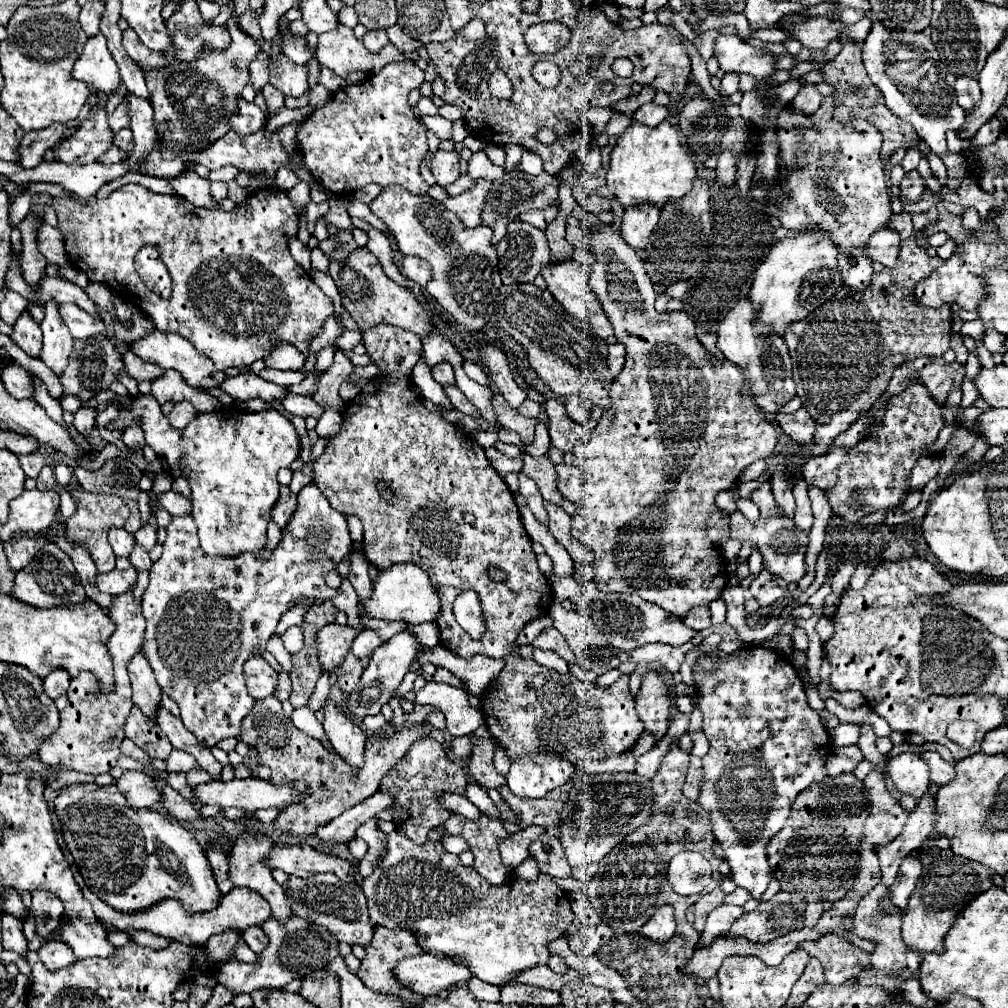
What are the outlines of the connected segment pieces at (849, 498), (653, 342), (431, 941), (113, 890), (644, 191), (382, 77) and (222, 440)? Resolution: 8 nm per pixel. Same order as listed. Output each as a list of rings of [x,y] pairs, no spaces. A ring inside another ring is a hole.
[[[912,380],[906,392],[890,398],[882,424],[872,430],[872,436],[852,448],[832,448],[828,454],[808,460],[804,480],[828,492],[832,512],[854,524],[878,510],[898,510],[906,502],[912,468],[918,458],[928,456],[928,446],[936,442],[944,422],[942,408],[934,404],[920,380]]]
[[[582,220],[580,226],[586,232],[586,236],[590,238],[588,250],[596,256],[596,262],[588,268],[588,286],[596,294],[596,298],[600,300],[604,314],[612,322],[612,328],[616,332],[618,342],[622,342],[626,346],[628,354],[626,354],[626,364],[624,364],[622,372],[616,376],[616,380],[610,388],[612,408],[606,410],[602,414],[602,418],[598,420],[598,426],[588,430],[586,436],[580,438],[576,442],[576,446],[572,448],[574,466],[582,472],[582,478],[584,478],[584,494],[576,502],[576,514],[572,516],[572,536],[594,550],[596,560],[594,560],[592,568],[596,572],[596,586],[602,592],[638,594],[648,602],[662,604],[662,608],[666,612],[670,612],[672,616],[684,618],[690,608],[698,606],[698,604],[710,604],[714,598],[718,598],[722,594],[726,582],[728,582],[726,562],[722,562],[718,550],[712,548],[712,544],[706,536],[706,520],[700,520],[698,516],[708,516],[714,510],[716,494],[730,488],[738,480],[742,470],[748,468],[748,464],[752,464],[758,458],[768,458],[774,452],[774,448],[778,444],[778,432],[776,432],[774,422],[766,420],[766,414],[756,408],[756,404],[752,402],[752,396],[746,396],[740,392],[740,388],[744,386],[744,376],[740,376],[740,368],[736,368],[734,364],[728,364],[728,360],[724,360],[724,362],[716,360],[700,344],[700,340],[696,338],[696,332],[694,332],[694,322],[688,314],[684,314],[684,312],[662,312],[660,314],[654,310],[656,294],[654,294],[654,286],[652,286],[652,282],[644,270],[644,262],[632,248],[628,248],[628,244],[624,244],[624,240],[616,234],[616,230],[612,226],[596,228],[586,220]],[[682,580],[686,580],[686,586],[680,584]]]
[[[398,832],[386,836],[386,856],[382,866],[364,878],[362,890],[366,894],[372,926],[380,924],[384,928],[398,926],[410,930],[416,936],[416,944],[420,944],[426,954],[440,958],[446,956],[454,962],[466,964],[476,978],[496,986],[508,984],[508,976],[514,976],[524,968],[548,964],[548,948],[544,948],[544,944],[548,944],[552,936],[560,936],[574,920],[568,902],[570,894],[558,888],[552,876],[538,876],[538,882],[532,884],[510,876],[506,884],[492,888],[476,870],[462,866],[456,854],[448,854],[442,848],[442,842],[418,846]]]
[[[72,784],[60,790],[54,804],[62,824],[64,840],[80,868],[80,874],[84,876],[86,886],[110,908],[126,914],[144,912],[166,898],[178,900],[188,914],[204,914],[218,908],[222,892],[216,886],[208,858],[206,854],[202,854],[204,850],[196,842],[196,838],[180,822],[172,822],[148,808],[132,808],[116,784]]]
[[[664,120],[656,128],[644,128],[644,124],[632,122],[610,154],[606,184],[624,210],[642,204],[664,208],[668,202],[678,202],[684,198],[690,192],[694,178],[696,166],[684,154],[678,140],[678,130],[670,122]]]
[[[390,62],[380,72],[370,74],[364,82],[334,92],[326,106],[316,108],[308,120],[298,122],[294,152],[304,160],[312,178],[334,194],[352,194],[366,184],[378,184],[382,188],[400,184],[412,194],[426,194],[430,186],[420,176],[420,164],[428,152],[426,126],[414,116],[406,100],[410,90],[420,88],[422,82],[424,72],[414,62]]]
[[[138,394],[130,404],[118,406],[118,416],[106,428],[124,432],[134,422],[144,430],[146,444],[156,456],[166,460],[170,476],[188,480],[194,506],[192,518],[206,554],[228,558],[264,548],[266,526],[280,496],[276,474],[300,454],[300,436],[288,418],[276,410],[236,414],[230,418],[210,412],[198,414],[186,428],[176,430],[152,394]]]

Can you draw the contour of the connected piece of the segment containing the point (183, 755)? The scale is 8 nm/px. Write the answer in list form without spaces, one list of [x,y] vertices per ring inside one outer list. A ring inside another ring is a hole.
[[[172,750],[170,756],[166,758],[166,770],[168,772],[188,772],[194,766],[198,766],[198,764],[196,764],[196,760],[192,756],[188,756],[188,752]]]

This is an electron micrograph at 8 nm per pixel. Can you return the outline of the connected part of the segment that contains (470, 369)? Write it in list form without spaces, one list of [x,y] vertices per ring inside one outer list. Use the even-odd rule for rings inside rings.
[[[464,362],[464,372],[472,378],[472,380],[476,380],[478,384],[482,384],[482,386],[488,386],[490,384],[490,380],[488,380],[488,376],[486,376],[486,372],[482,370],[482,366],[478,366],[478,364],[474,364],[474,362]]]

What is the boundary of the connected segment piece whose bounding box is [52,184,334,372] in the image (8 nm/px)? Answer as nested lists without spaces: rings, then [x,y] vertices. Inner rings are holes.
[[[126,184],[94,204],[82,206],[70,198],[54,198],[52,208],[60,222],[68,262],[74,268],[82,270],[90,282],[106,284],[118,292],[120,298],[144,310],[158,330],[176,332],[188,338],[220,372],[264,360],[280,344],[292,344],[310,358],[310,340],[322,332],[324,322],[334,314],[330,298],[290,256],[286,234],[298,234],[298,218],[284,190],[272,188],[248,196],[234,212],[204,210],[200,214],[200,210],[182,196],[154,194],[140,184]],[[146,244],[158,248],[160,260],[170,272],[172,300],[160,300],[134,272],[134,256]]]

